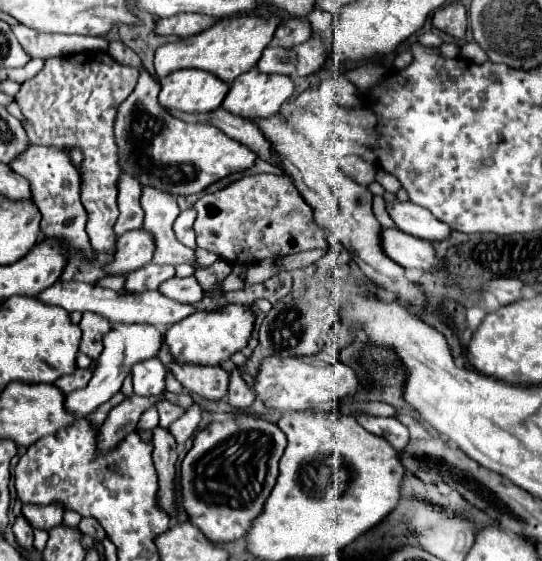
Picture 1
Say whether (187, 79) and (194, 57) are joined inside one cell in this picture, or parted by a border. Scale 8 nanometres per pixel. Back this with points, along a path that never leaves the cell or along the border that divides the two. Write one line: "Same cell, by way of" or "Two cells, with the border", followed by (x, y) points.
Two cells, with the border (158, 80), (172, 75), (178, 70), (200, 69), (218, 76), (220, 80), (230, 85)

